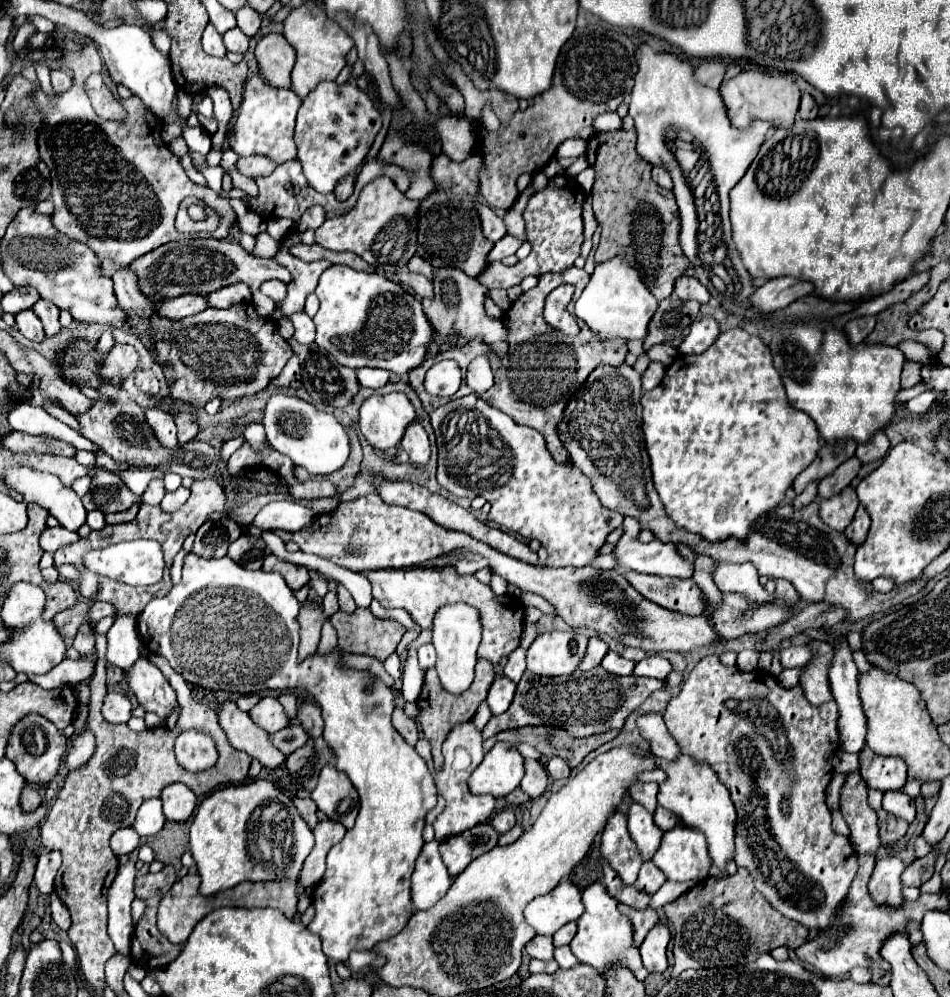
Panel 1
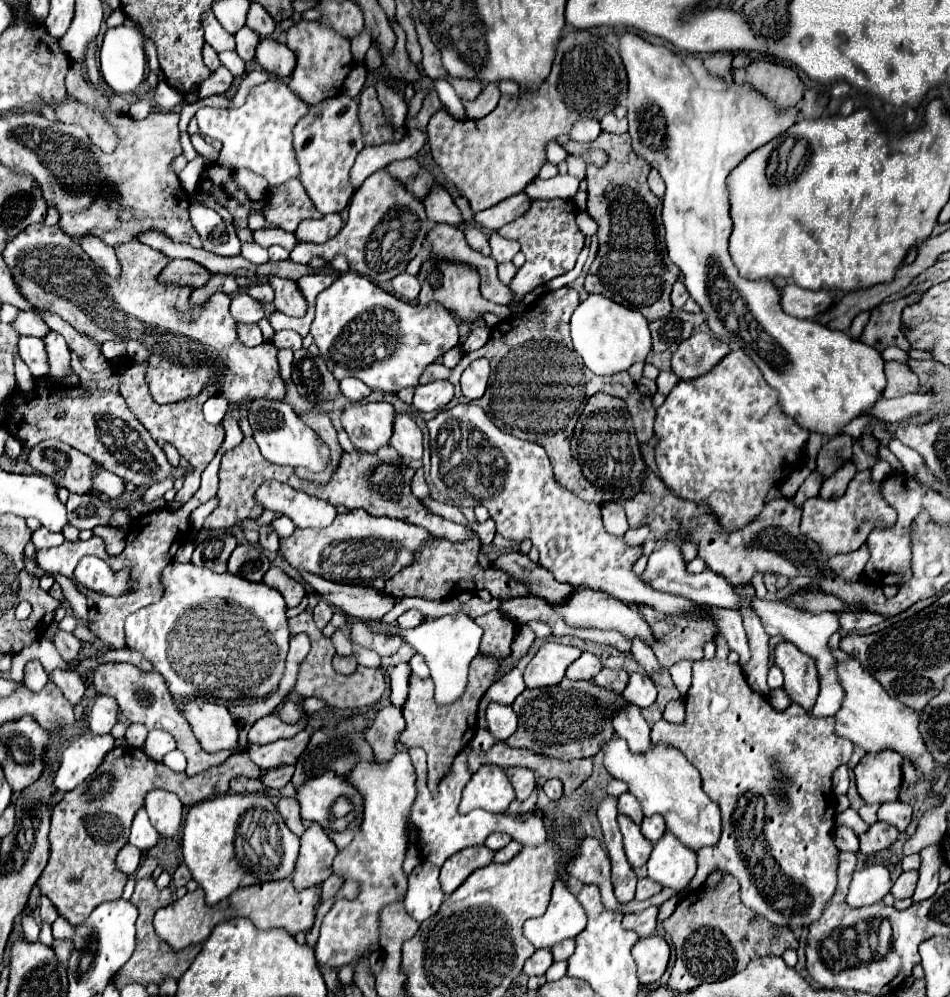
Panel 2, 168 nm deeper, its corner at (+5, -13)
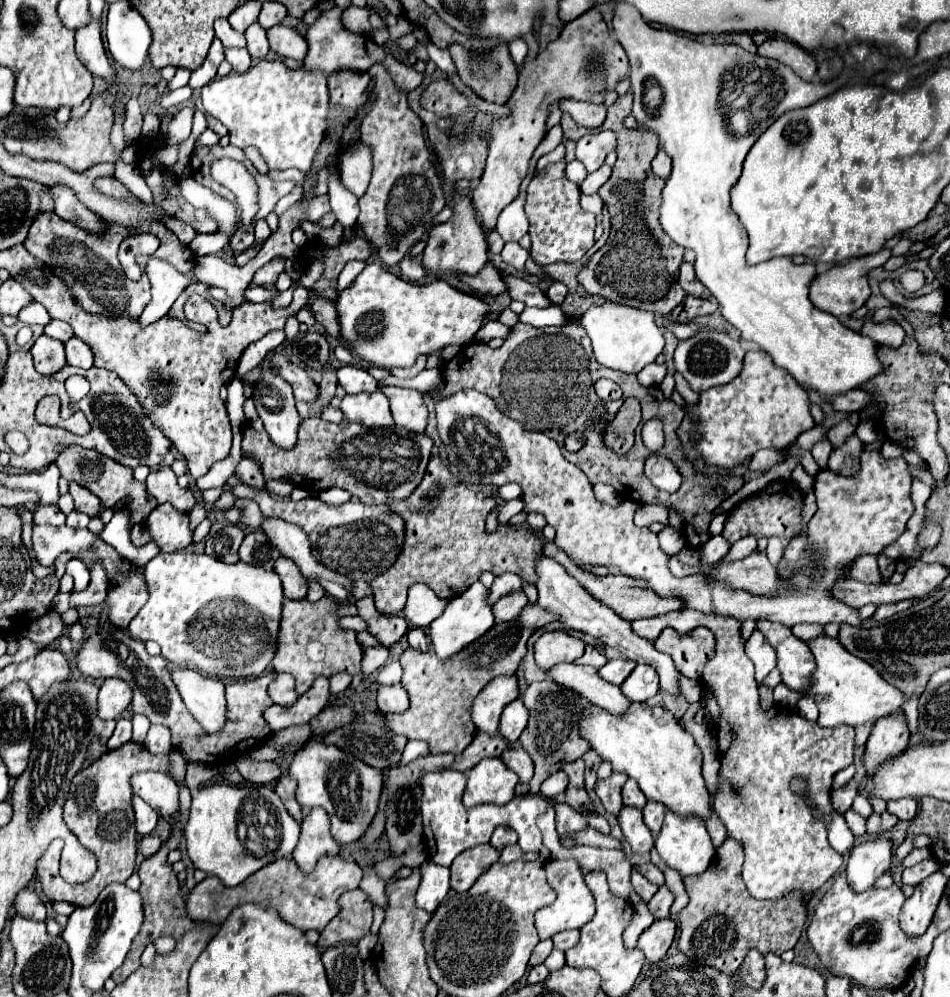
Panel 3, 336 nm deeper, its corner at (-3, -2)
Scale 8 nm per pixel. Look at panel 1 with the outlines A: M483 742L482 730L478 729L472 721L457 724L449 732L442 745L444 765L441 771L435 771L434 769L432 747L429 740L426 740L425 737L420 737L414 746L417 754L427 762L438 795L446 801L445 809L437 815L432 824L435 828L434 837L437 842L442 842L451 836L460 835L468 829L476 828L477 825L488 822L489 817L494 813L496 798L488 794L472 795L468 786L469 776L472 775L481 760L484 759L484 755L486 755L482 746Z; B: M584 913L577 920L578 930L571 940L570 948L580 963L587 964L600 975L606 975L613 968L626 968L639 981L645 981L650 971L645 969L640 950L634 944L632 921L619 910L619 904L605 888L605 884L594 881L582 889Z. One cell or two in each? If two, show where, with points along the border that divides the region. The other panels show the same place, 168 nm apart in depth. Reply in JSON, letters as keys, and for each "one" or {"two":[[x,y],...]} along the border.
{"A":"one","B":"one"}

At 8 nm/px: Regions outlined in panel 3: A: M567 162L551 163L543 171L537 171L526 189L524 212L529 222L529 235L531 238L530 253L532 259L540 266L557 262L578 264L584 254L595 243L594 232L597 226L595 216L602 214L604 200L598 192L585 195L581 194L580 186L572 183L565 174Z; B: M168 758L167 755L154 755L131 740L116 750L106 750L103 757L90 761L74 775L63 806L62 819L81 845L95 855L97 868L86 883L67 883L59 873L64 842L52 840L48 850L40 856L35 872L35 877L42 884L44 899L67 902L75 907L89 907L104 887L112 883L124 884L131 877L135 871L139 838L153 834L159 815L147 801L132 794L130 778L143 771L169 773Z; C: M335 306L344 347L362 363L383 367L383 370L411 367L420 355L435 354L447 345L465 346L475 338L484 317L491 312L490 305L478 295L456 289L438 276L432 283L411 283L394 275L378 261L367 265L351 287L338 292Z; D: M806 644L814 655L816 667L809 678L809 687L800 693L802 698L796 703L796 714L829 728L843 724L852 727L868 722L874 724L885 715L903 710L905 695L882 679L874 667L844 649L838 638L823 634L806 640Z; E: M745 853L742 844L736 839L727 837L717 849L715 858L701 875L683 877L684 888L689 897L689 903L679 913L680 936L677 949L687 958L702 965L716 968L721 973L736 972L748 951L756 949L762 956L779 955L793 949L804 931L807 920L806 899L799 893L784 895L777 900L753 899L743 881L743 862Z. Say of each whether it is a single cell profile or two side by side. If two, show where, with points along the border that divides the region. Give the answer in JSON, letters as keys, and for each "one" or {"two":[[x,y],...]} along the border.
{"A":{"two":[[581,194],[579,196],[580,205],[586,211],[592,212],[595,215]]},"B":{"two":[[133,795],[131,797],[131,807],[135,828],[140,836]]},"C":"one","D":{"two":[[802,697],[806,695],[814,700],[817,706],[818,720]]},"E":"one"}

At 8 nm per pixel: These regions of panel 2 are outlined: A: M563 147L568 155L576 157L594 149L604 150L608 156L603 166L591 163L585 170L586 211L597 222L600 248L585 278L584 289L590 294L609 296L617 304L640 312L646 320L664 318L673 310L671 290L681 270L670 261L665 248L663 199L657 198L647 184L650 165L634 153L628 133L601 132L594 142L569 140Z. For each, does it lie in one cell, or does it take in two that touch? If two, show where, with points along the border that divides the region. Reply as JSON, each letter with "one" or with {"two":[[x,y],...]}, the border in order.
{"A":"one"}

